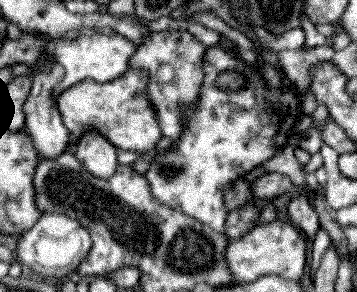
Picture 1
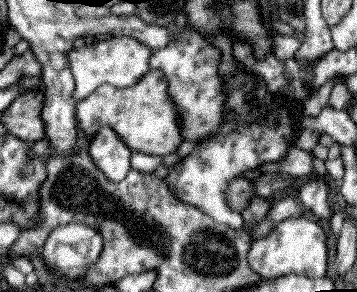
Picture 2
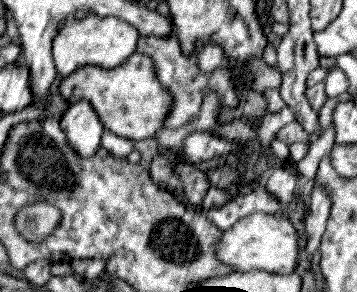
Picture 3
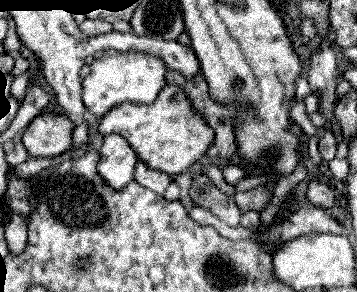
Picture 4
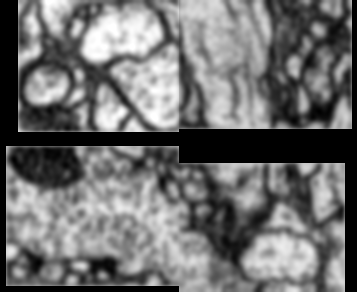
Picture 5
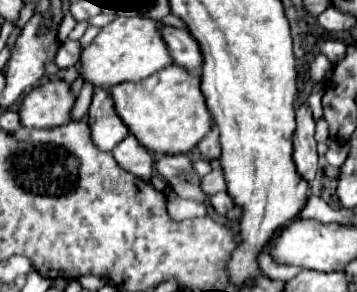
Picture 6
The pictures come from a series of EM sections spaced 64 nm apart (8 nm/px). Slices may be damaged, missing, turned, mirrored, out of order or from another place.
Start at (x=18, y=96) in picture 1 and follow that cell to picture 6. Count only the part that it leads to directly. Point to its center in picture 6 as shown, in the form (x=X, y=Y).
(x=50, y=106)

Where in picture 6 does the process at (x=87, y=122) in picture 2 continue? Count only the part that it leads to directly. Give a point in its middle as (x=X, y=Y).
(x=167, y=113)

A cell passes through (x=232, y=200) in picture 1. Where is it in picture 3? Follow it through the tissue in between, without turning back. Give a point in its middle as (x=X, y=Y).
(x=194, y=180)

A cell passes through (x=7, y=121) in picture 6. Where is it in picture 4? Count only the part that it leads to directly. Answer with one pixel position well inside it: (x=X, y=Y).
(x=18, y=156)

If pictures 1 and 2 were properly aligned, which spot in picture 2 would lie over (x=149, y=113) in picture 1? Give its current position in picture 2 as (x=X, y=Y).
(x=160, y=117)

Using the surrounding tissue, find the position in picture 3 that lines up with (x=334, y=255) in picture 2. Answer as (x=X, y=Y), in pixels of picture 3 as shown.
(x=294, y=255)

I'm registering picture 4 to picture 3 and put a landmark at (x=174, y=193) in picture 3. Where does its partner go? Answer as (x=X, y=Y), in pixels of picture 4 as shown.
(x=214, y=222)

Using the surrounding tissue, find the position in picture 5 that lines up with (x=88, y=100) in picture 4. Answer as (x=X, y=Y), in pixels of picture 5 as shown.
(x=80, y=54)

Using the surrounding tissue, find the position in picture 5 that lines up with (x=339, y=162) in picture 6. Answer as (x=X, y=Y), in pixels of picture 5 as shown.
(x=315, y=171)

